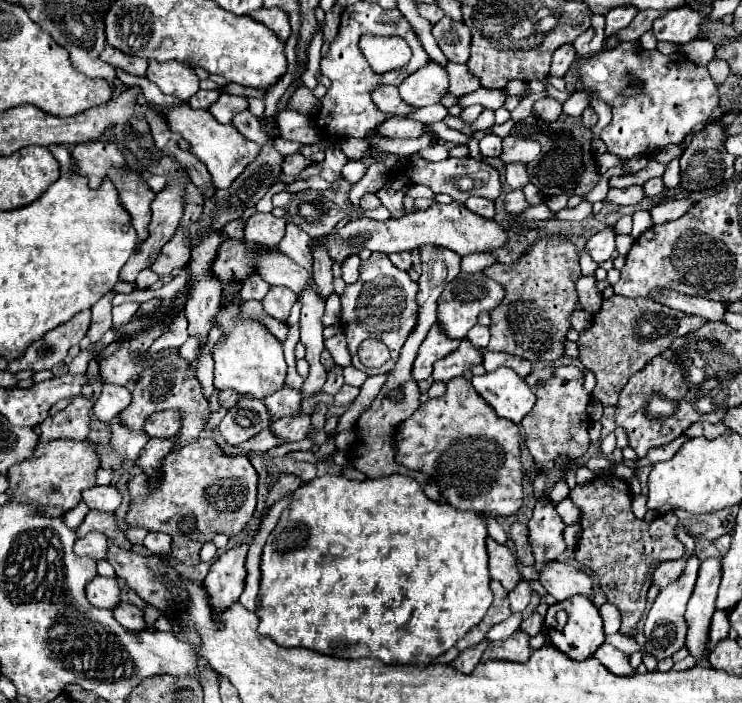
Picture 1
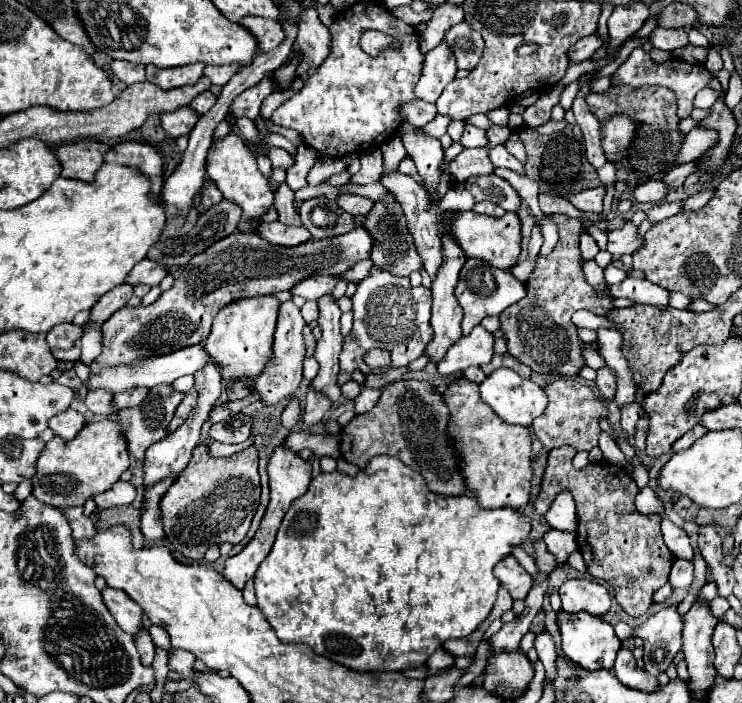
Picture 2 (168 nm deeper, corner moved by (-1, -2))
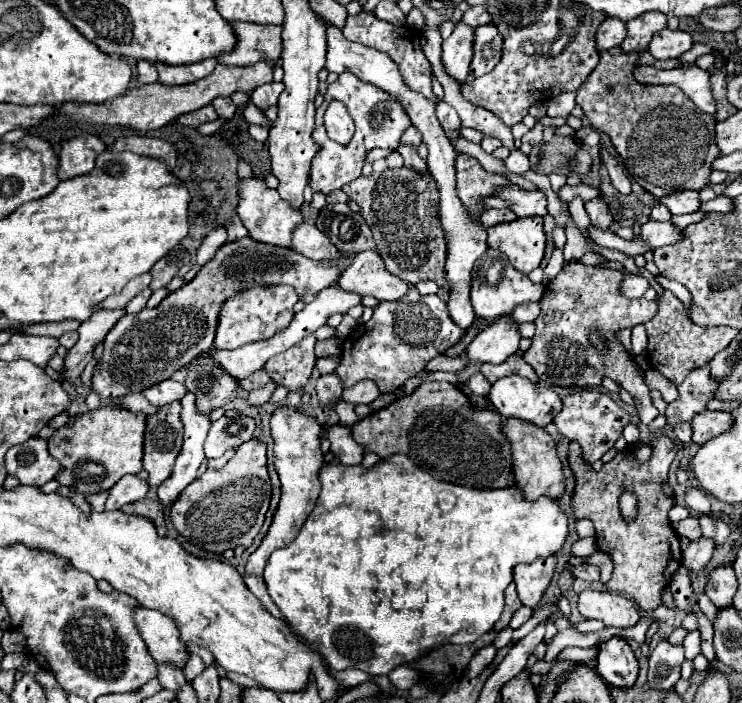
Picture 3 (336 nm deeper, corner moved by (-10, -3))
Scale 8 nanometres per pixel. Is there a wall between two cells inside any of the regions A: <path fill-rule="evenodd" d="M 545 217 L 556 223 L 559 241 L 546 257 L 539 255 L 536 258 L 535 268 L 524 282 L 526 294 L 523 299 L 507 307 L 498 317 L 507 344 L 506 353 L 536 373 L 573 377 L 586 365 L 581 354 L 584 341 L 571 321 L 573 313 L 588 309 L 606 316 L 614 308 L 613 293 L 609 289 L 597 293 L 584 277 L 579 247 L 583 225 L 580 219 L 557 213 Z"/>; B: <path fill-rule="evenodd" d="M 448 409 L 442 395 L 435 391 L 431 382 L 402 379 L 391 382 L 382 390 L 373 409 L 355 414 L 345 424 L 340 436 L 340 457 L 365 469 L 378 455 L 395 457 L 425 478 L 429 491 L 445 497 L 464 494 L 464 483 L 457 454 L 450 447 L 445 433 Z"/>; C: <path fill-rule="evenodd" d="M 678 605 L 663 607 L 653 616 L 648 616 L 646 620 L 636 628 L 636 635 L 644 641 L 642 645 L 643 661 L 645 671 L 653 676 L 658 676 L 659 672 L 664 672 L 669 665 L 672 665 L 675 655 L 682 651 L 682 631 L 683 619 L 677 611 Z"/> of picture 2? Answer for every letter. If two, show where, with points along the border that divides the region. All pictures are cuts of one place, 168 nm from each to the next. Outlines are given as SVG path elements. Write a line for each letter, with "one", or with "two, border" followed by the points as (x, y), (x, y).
A: one
B: one
C: one

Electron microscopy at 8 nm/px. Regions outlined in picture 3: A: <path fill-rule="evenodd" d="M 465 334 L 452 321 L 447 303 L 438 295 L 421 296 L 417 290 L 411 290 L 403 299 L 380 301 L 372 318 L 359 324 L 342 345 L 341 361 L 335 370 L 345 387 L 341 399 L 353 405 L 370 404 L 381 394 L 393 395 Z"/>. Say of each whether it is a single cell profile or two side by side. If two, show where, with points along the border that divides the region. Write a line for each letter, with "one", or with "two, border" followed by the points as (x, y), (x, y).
A: two, border (345, 387), (356, 383), (360, 379), (368, 378), (377, 385), (381, 393)

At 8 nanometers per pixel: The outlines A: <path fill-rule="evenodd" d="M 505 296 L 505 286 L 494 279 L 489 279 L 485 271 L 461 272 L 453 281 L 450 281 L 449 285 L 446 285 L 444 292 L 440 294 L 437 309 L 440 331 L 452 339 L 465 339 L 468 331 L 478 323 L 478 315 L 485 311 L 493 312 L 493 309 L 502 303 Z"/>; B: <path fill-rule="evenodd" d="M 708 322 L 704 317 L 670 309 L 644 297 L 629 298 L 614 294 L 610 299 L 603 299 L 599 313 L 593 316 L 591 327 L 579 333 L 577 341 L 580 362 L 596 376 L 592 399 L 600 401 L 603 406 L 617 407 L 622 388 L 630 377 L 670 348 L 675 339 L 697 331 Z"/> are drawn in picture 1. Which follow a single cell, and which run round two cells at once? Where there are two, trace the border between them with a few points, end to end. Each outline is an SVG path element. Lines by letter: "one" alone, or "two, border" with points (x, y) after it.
A: one
B: one

